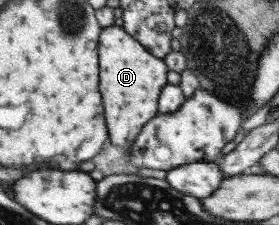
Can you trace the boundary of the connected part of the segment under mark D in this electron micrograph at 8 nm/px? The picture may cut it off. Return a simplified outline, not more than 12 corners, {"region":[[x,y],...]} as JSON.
{"region":[[124,27],[99,34],[111,140],[132,149],[169,84]]}

